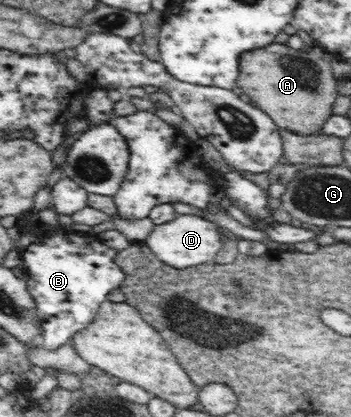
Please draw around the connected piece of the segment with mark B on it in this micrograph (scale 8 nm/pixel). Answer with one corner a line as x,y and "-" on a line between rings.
47,185
36,192
32,208
34,213
27,216
30,231
32,230
34,235
40,237
40,240
38,240
38,243
32,243
20,250
23,271
26,275
25,282
36,306
37,320
40,320
41,323
44,348
50,351
69,344
76,334
87,329
98,313
100,304
108,300
109,294
120,286
123,278
120,267
113,260
117,250
104,245
98,236
69,234
60,228
52,230
44,227
45,224
38,218
38,211
53,206
52,189
53,187

